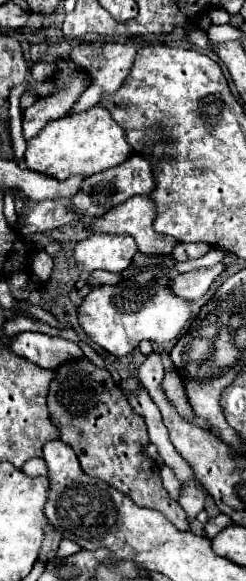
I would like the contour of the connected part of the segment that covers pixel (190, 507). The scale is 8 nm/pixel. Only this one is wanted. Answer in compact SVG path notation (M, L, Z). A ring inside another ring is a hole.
M186 484L182 488L180 494L180 506L184 508L188 520L194 520L198 516L198 512L204 510L204 494L202 494L202 486L198 484Z

